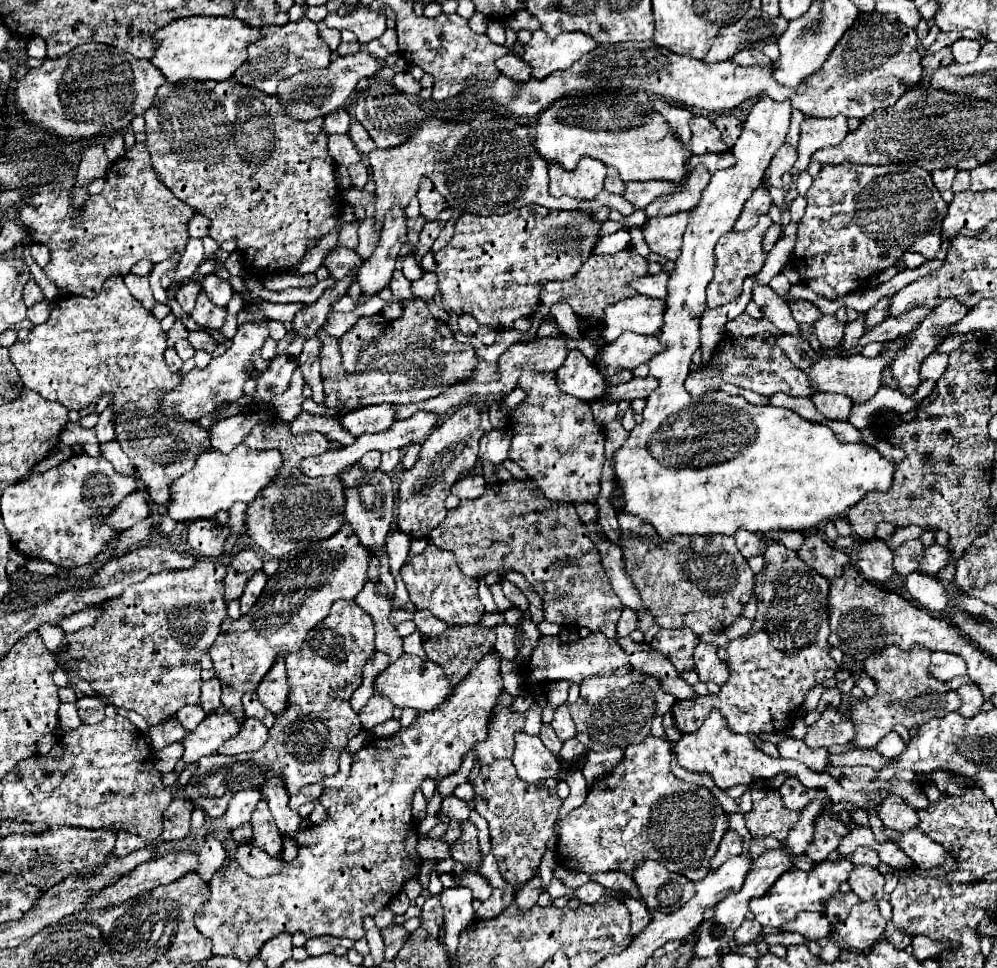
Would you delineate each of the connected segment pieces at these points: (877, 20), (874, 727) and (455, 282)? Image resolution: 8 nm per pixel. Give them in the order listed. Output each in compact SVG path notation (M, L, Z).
M876 10L872 14L860 14L858 20L866 20L866 24L844 32L822 70L810 74L796 90L788 92L792 108L806 116L834 118L844 114L864 120L874 110L894 106L896 100L918 82L922 66L916 48L916 30L896 22L896 14L880 14Z
M886 646L880 654L866 658L862 664L864 672L876 682L874 696L862 696L850 710L848 720L852 720L856 728L856 736L850 740L856 748L868 750L878 744L896 724L912 730L914 726L922 726L932 718L940 718L948 712L960 710L960 696L956 690L950 690L946 682L934 680L928 674L928 662L932 652L924 650L924 646L916 646L916 650L900 650L898 646Z
M522 206L508 214L488 218L464 214L454 224L452 240L434 254L438 264L438 288L442 290L444 304L458 316L470 314L478 324L492 326L498 332L508 330L516 318L532 316L532 312L536 312L540 304L540 288L546 282L570 280L580 270L600 240L600 228L602 222L592 222L584 212L558 212L542 206Z

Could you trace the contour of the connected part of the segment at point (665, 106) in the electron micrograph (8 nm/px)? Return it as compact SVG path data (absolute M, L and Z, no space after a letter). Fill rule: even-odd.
M656 99L653 102L654 110L660 110L660 114L666 118L666 122L670 122L672 128L676 128L674 132L680 134L680 142L688 144L690 142L690 118L692 118L692 112L686 110L686 108L678 108L678 106L670 106L668 102L664 100Z

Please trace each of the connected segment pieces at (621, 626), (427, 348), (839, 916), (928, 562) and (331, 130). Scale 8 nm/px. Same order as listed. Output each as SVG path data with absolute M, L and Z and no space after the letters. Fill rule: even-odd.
M622 610L622 616L618 620L618 636L628 636L630 632L636 630L636 610Z
M416 298L404 304L404 316L388 322L386 332L382 334L382 338L376 338L376 342L370 342L368 346L362 348L362 354L356 362L356 372L348 374L346 370L342 370L342 362L340 362L340 348L338 348L338 338L330 336L326 330L318 330L316 338L322 342L322 350L320 350L320 366L322 366L322 382L324 382L324 408L332 408L332 410L356 410L362 406L372 406L372 404L410 404L410 402L422 402L428 398L436 398L440 396L448 386L452 386L452 382L462 382L466 378L472 376L472 370L476 366L476 352L472 348L472 344L460 344L454 338L454 332L450 330L450 326L446 322L440 322L436 318L430 316L428 306L424 300Z
M836 892L836 894L832 894L832 898L828 898L824 916L830 920L830 924L838 924L838 922L846 920L850 908L858 902L860 902L860 898L856 898L856 894L852 894L852 892L846 892L846 894Z
M938 544L928 546L924 550L924 560L920 562L920 570L926 572L928 576L934 576L934 574L938 574L940 568L944 568L948 564L948 558L950 558L950 554L948 554L946 546L938 546Z
M344 108L334 110L332 114L328 114L324 118L324 132L326 134L346 134L348 126L350 126L350 114Z

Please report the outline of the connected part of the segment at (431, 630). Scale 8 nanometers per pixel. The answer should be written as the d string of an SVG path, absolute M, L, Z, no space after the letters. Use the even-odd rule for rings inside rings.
M418 610L414 614L414 624L416 624L416 628L418 628L418 632L422 636L436 636L436 634L440 634L440 632L444 632L448 628L446 624L436 620L432 614L422 612L422 610Z

